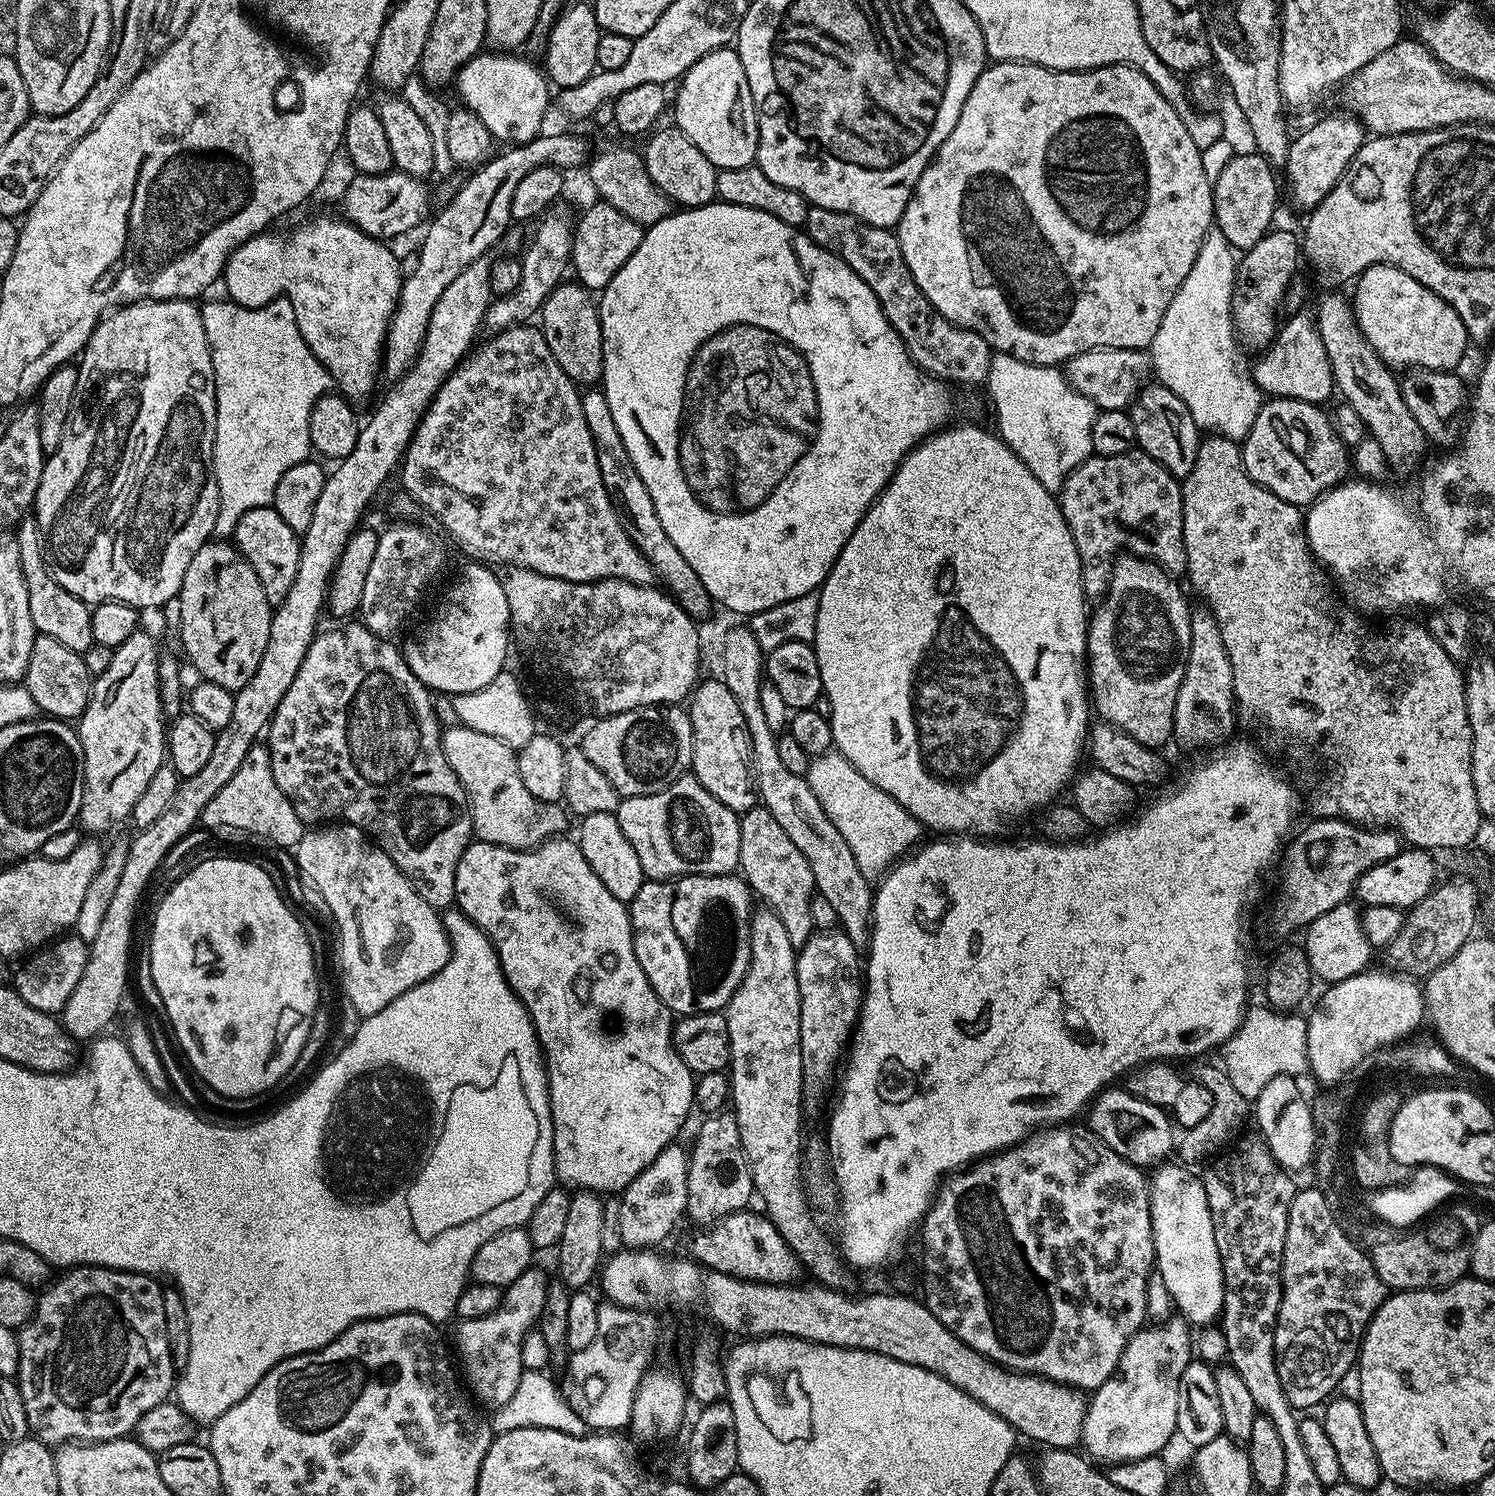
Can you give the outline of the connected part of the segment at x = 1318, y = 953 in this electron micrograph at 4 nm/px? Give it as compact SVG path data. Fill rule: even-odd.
M1345 902L1334 906L1334 910L1326 910L1326 914L1308 925L1308 937L1302 941L1302 947L1308 953L1313 977L1320 979L1321 976L1324 982L1335 982L1356 976L1369 967L1368 959L1374 955L1374 949L1368 941L1366 930L1363 929L1361 909L1353 904Z

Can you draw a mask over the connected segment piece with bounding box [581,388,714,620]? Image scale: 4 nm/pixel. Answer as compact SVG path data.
M598 388L587 389L581 395L581 400L586 424L590 429L591 437L594 438L594 450L598 457L598 470L602 473L603 485L606 486L607 492L616 505L620 521L623 522L623 528L627 530L628 537L647 558L653 575L658 580L662 580L661 585L673 594L676 603L688 616L695 620L709 617L714 608L714 601L702 586L698 574L694 573L690 564L686 562L686 558L682 558L674 542L667 537L666 530L663 529L662 522L658 519L657 510L654 509L653 499L646 490L646 484L642 482L641 475L630 461L625 443L618 432L618 426L614 423L614 416L610 414L610 404L606 401L604 392Z

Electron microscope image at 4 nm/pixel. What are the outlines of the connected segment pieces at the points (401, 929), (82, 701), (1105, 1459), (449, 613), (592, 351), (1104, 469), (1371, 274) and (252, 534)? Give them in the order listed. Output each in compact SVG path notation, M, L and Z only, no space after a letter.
M328 822L313 827L297 842L294 855L301 874L316 887L333 922L340 927L341 972L338 980L342 985L343 999L348 999L361 1017L378 1014L378 1010L390 1006L394 998L426 982L426 978L438 974L442 966L446 966L452 943L448 941L441 913L418 895L396 863L358 826Z
M37 635L30 650L30 662L22 684L45 717L65 722L75 721L86 710L93 679L86 670L86 662L81 653L66 650L66 646L62 646L62 642L54 642L54 638Z
M1183 1318L1141 1328L1122 1350L1118 1374L1091 1393L1084 1415L1082 1448L1097 1465L1115 1466L1154 1456L1163 1453L1172 1436L1174 1440L1178 1382L1182 1370L1194 1360L1194 1336L1188 1331L1190 1325Z
M468 568L452 584L452 589L444 596L444 605L440 608L440 616L436 616L428 624L428 629L417 640L403 645L404 660L412 673L433 693L449 692L449 697L482 690L494 681L499 672L505 671L504 659L508 656L508 636L510 637L510 602L506 602L504 581L495 576L488 568Z
M562 282L546 298L538 313L538 324L550 346L550 354L562 370L580 386L596 386L604 379L604 351L600 309L593 293L579 282Z
M1139 450L1113 456L1093 454L1065 478L1058 493L1058 503L1060 513L1066 518L1066 526L1070 526L1074 546L1080 555L1080 573L1084 579L1085 597L1100 598L1107 593L1108 581L1112 575L1110 561L1123 552L1151 560L1169 574L1183 573L1187 569L1180 486L1179 479L1172 476L1154 458Z
M1371 264L1355 281L1356 293L1351 293L1352 309L1360 324L1360 333L1374 346L1378 358L1393 370L1411 370L1414 368L1433 368L1439 372L1451 369L1452 363L1460 356L1460 343L1465 343L1466 333L1462 318L1456 311L1444 303L1438 294L1434 294L1422 282L1410 278L1402 270L1389 264Z
M255 508L246 510L242 518L238 518L238 524L232 531L231 539L254 566L254 574L258 574L258 582L266 594L269 604L275 606L290 594L290 586L294 586L294 574L298 574L298 558L300 557L300 536L286 522L282 522L275 508Z

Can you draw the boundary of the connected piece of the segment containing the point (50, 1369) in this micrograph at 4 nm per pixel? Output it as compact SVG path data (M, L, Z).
M81 1266L61 1271L60 1276L51 1281L39 1293L36 1301L36 1313L32 1319L19 1329L18 1350L20 1361L15 1379L20 1386L22 1402L26 1402L26 1422L29 1433L35 1439L49 1446L59 1446L69 1442L99 1442L101 1440L122 1440L135 1433L138 1418L146 1414L146 1410L158 1406L163 1400L169 1399L174 1388L174 1369L170 1358L170 1342L166 1342L166 1317L163 1309L165 1289L159 1279L145 1276L143 1272L120 1272L117 1268L98 1268Z

